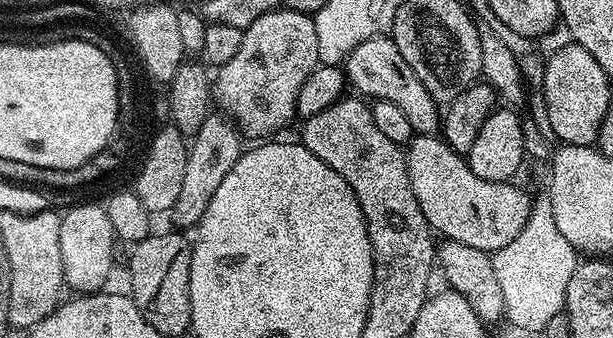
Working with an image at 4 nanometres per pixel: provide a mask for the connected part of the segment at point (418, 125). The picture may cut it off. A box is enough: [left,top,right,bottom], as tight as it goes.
[343,35,438,134]

